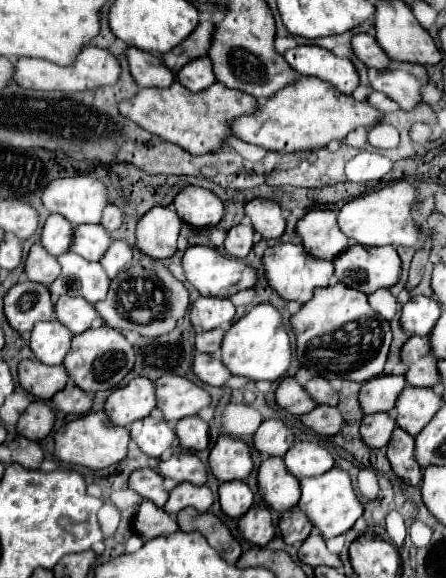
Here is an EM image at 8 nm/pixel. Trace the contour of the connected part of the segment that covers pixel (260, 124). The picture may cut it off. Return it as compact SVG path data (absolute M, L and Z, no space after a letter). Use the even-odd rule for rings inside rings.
M300 76L294 86L282 88L276 96L262 100L260 110L252 116L240 116L232 122L236 138L258 144L272 152L302 152L328 146L328 142L342 142L348 132L356 128L370 128L382 122L384 112L374 108L368 100L354 100L348 94L340 94L330 82L320 78Z

